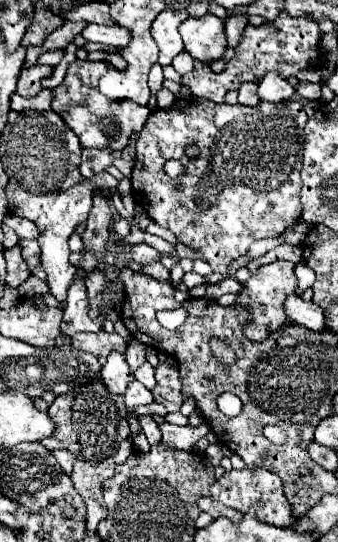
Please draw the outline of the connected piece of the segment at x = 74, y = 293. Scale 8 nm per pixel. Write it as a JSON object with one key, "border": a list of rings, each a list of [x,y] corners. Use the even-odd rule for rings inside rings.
{"border":[[[78,266],[76,280],[72,282],[68,290],[68,300],[64,308],[64,318],[62,318],[62,334],[70,336],[76,332],[100,332],[102,324],[106,318],[90,318],[88,308],[90,308],[90,298],[86,298],[86,278],[90,274],[102,272],[102,268],[92,268],[84,270]]]}

